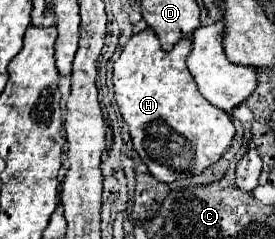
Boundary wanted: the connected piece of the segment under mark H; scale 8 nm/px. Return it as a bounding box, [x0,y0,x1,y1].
[113,30,235,182]

